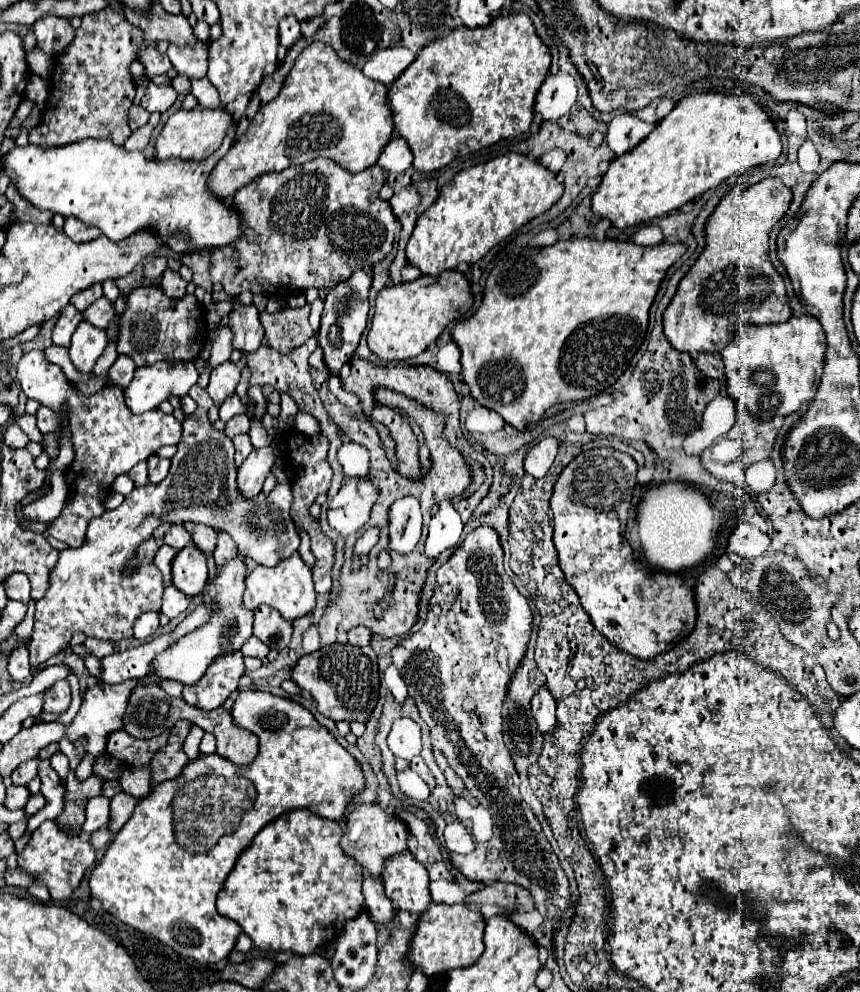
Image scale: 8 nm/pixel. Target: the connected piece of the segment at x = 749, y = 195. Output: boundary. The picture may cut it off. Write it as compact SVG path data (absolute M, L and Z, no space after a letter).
M768 177L746 189L742 195L724 197L718 203L718 207L706 221L706 229L704 229L706 247L696 259L696 263L690 267L686 277L680 281L676 295L672 297L672 301L664 311L664 335L674 349L688 353L694 351L716 353L728 345L736 327L744 323L754 323L754 325L780 323L792 315L784 281L780 273L772 267L768 257L768 233L774 227L774 223L786 213L790 199L792 193L780 179Z

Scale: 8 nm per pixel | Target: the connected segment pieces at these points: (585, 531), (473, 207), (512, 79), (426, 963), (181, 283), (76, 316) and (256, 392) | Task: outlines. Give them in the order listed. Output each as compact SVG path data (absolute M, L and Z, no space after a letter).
M590 449L574 457L560 473L554 493L550 497L554 547L558 551L560 569L566 581L578 593L584 611L590 615L594 627L610 641L610 645L630 653L638 659L652 659L684 637L688 637L696 623L694 591L680 575L648 569L648 565L632 557L632 547L624 539L628 513L632 509L632 489L636 487L636 461L616 449Z
M506 153L500 157L494 157L482 165L468 167L452 177L450 183L442 187L440 197L434 201L432 207L428 207L422 217L418 219L414 233L406 247L408 263L418 267L424 275L440 275L442 271L456 269L458 263L476 263L480 261L494 245L498 245L502 239L506 239L510 233L520 229L524 223L532 221L534 217L548 211L564 193L562 183L558 183L556 175L542 167L538 161L530 161L528 157L520 153Z
M528 15L498 17L490 25L474 29L456 29L448 37L434 39L426 45L412 65L388 85L386 103L392 111L394 129L408 141L414 153L414 169L420 173L436 171L458 155L490 147L500 139L526 133L534 119L534 97L550 69L550 49L538 39Z
M430 903L428 909L418 919L408 961L420 967L426 975L444 973L456 967L468 967L484 951L484 937L482 937L484 925L486 925L484 915L468 903L458 903L458 905Z
M166 269L162 279L160 279L162 291L170 297L170 299L182 299L186 295L186 281L172 269Z
M66 305L66 309L60 313L58 323L54 327L54 333L52 333L54 345L68 347L70 345L70 337L72 337L74 329L78 327L80 321L82 321L82 313L74 305Z
M250 385L248 387L248 395L258 403L258 407L256 407L256 413L254 413L254 417L256 419L262 419L262 411L264 411L264 397L262 397L262 387L260 385Z

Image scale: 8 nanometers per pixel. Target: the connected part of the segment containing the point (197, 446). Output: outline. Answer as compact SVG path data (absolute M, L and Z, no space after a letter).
M192 385L188 395L198 403L198 411L184 421L182 439L172 457L168 477L156 485L136 487L120 507L90 521L82 547L60 551L58 563L50 573L50 587L36 603L34 633L28 645L32 677L40 673L40 665L54 657L76 631L94 639L132 639L134 621L142 613L160 611L164 579L158 567L154 563L142 563L130 569L130 561L138 557L138 545L142 545L160 523L182 525L192 521L208 525L216 533L228 533L238 553L268 567L298 549L300 535L290 517L290 481L274 467L278 479L276 487L268 495L258 493L254 501L248 501L236 485L238 467L234 463L232 439L224 435L224 431L212 429L206 417L206 409L210 409L214 401L200 385Z

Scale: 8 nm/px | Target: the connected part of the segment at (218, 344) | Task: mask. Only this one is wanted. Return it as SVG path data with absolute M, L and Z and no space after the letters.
M228 327L218 329L218 331L212 333L210 337L212 337L212 353L210 353L210 357L208 357L208 359L198 357L198 359L194 361L194 365L196 365L196 369L198 369L200 373L202 373L206 367L214 369L214 365L228 361L228 359L230 359L230 353L234 351L234 347L232 347L232 333L230 333Z

